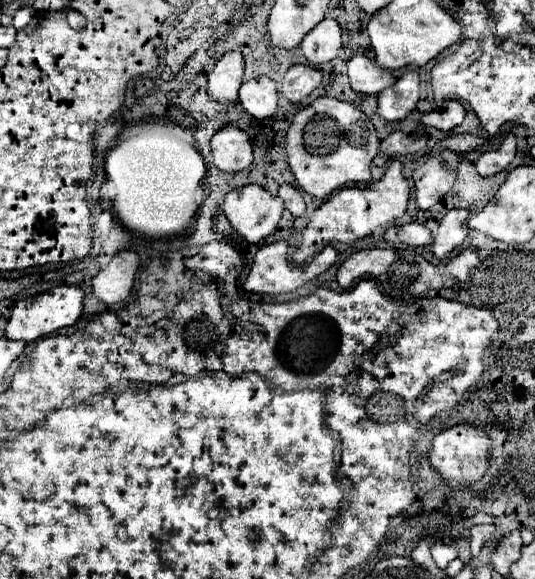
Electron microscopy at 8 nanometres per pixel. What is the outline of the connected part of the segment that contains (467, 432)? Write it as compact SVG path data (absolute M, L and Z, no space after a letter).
M453 426L433 438L429 462L453 488L461 488L473 484L485 474L489 464L489 450L491 450L491 440L487 438L485 432L477 430L475 426Z

